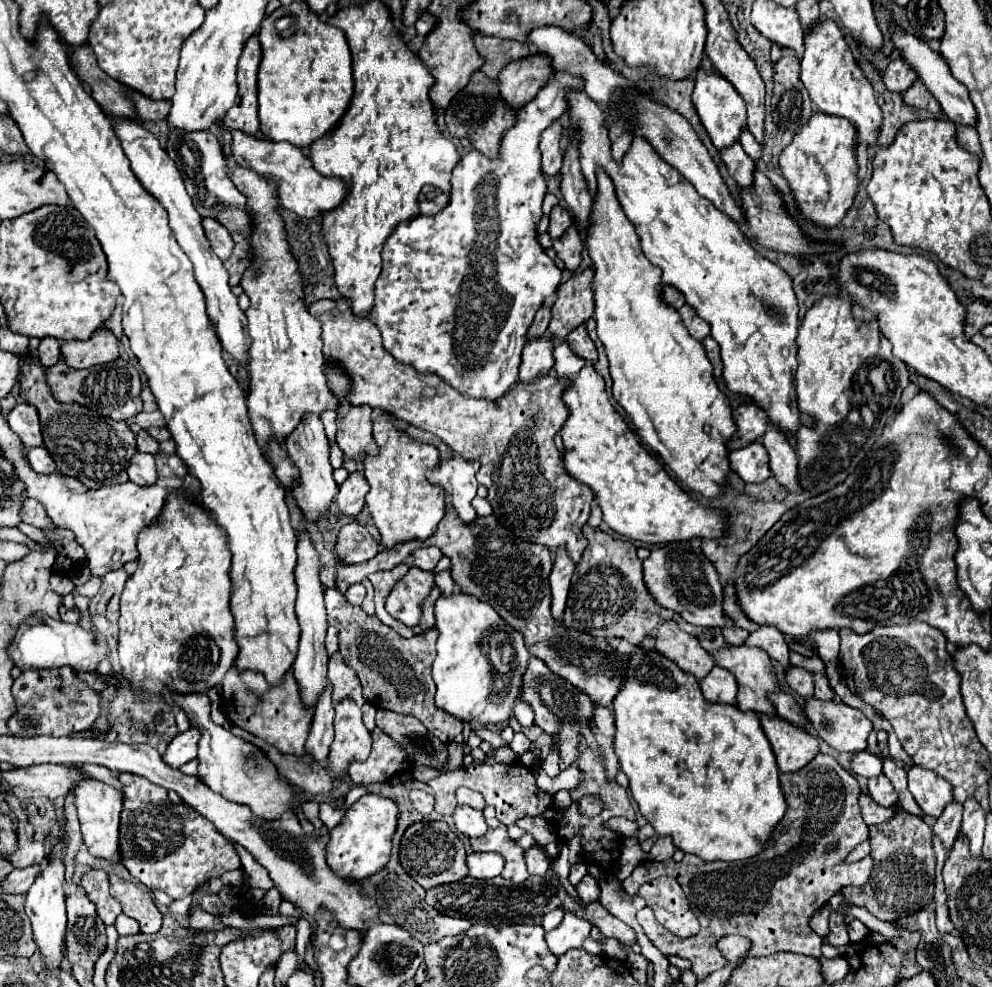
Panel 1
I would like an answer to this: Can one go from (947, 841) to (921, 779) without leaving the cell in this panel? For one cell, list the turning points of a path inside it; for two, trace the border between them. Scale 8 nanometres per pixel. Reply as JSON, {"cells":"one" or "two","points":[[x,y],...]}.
{"cells":"two","points":[[930,823],[934,822],[935,820],[938,820],[938,817],[941,817],[943,815],[944,809],[954,800]]}

